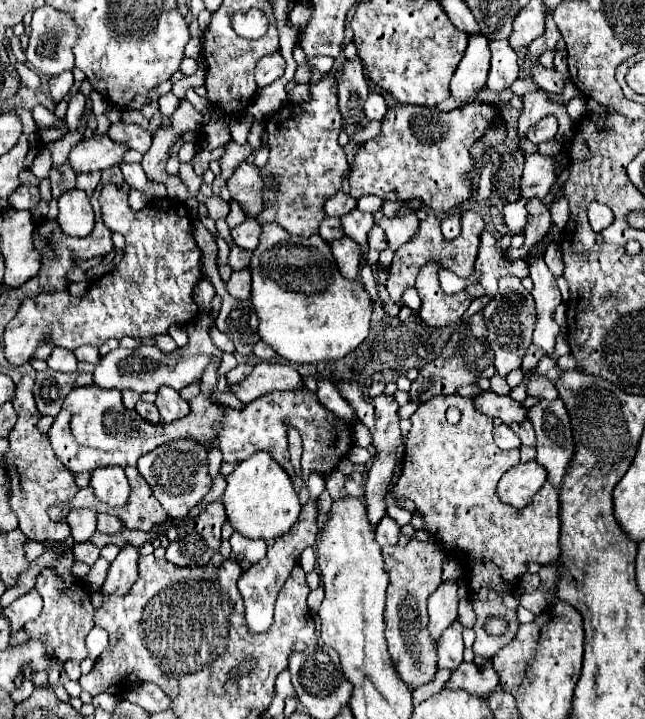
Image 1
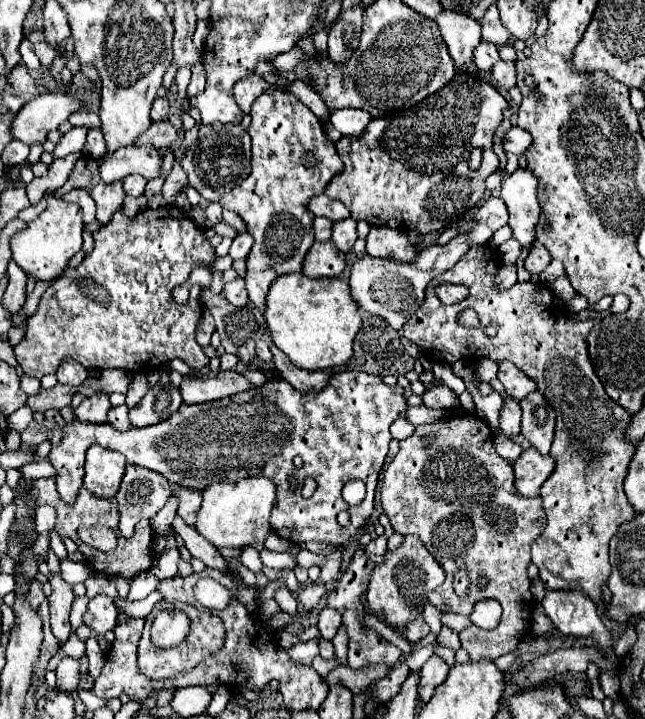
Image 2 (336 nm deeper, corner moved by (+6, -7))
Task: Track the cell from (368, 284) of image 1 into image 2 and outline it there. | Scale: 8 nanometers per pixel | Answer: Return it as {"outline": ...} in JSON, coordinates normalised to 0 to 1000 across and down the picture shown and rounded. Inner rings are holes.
{"outline":[[[543,302],[543,305],[530,305],[530,307],[521,307],[518,310],[518,324],[515,324],[515,335],[518,341],[530,349],[530,352],[540,352],[546,349],[549,338],[555,332],[555,324],[552,324],[552,307]]]}

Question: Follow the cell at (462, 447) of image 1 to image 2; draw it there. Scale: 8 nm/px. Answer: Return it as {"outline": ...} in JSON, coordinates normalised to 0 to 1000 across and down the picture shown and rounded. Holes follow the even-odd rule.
{"outline":[[[735,577],[679,583],[660,591],[648,591],[633,611],[620,613],[617,633],[595,655],[589,688],[592,688],[592,705],[611,739],[620,744],[648,744],[660,758],[660,764],[691,791],[691,808],[679,819],[664,825],[664,836],[670,836],[673,844],[679,844],[682,850],[701,850],[729,858],[738,836],[757,830],[775,836],[781,853],[769,875],[747,878],[738,869],[716,875],[713,892],[716,900],[726,905],[729,917],[732,919],[772,917],[775,911],[791,908],[803,897],[803,892],[809,892],[822,880],[825,853],[831,841],[822,825],[822,803],[816,794],[822,786],[822,758],[843,739],[847,713],[840,708],[840,694],[836,690],[816,694],[800,686],[794,644],[781,641],[766,627],[763,599],[757,597],[757,591]],[[654,608],[670,608],[673,611],[670,622],[657,622]],[[716,786],[726,789],[732,805],[726,830],[710,830],[701,819],[701,800]],[[747,805],[753,805],[750,819],[744,816]]]}

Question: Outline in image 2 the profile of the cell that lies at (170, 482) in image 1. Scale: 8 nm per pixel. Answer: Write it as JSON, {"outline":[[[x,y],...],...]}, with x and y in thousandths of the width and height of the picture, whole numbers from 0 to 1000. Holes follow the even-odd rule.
{"outline":[[[195,647],[195,658],[186,675],[186,683],[180,688],[183,697],[183,708],[186,708],[186,739],[192,747],[202,747],[208,741],[208,730],[217,722],[236,722],[251,705],[254,700],[264,694],[267,680],[257,663],[248,663],[248,658],[242,655],[229,655],[223,650],[211,650],[211,647]]]}

